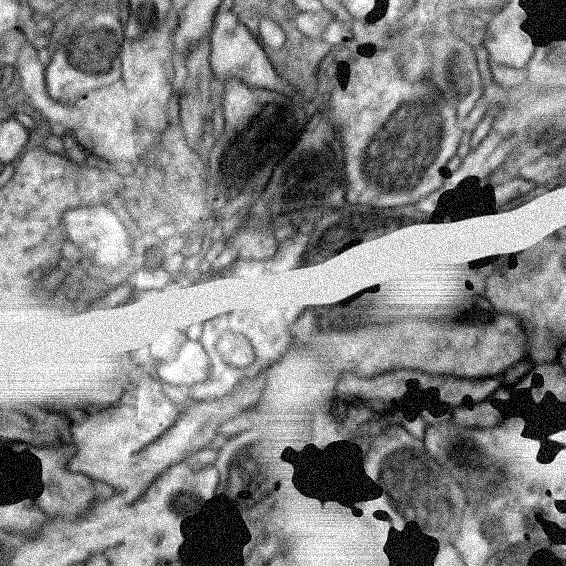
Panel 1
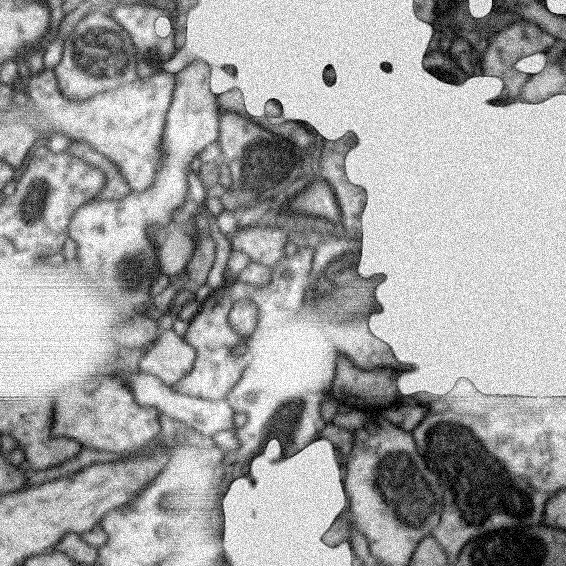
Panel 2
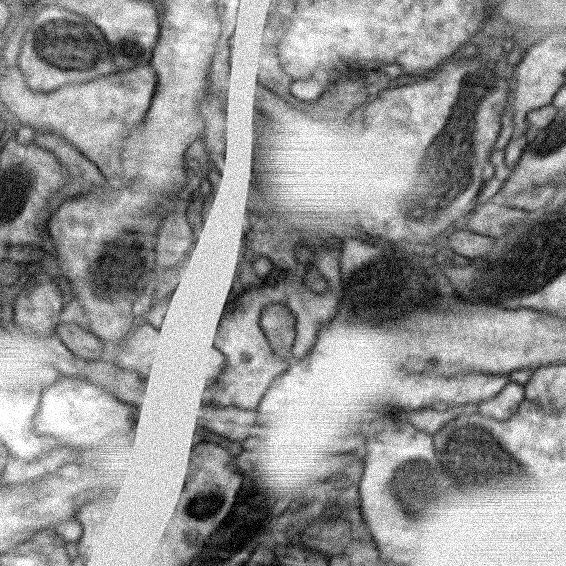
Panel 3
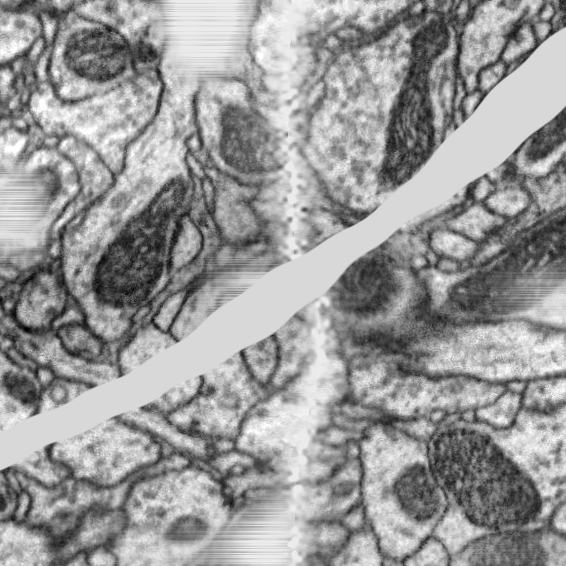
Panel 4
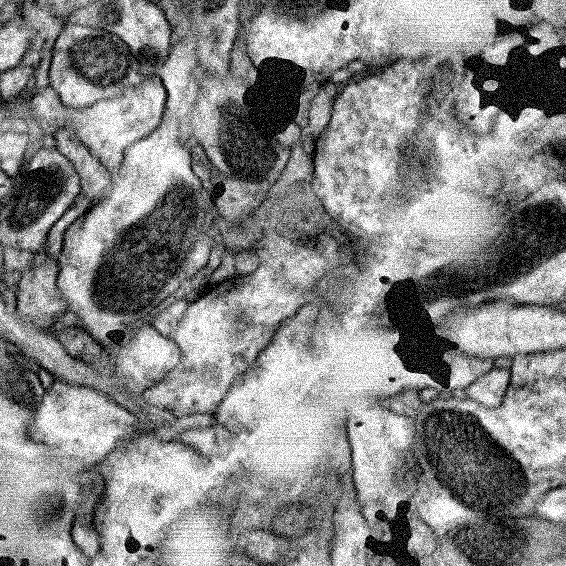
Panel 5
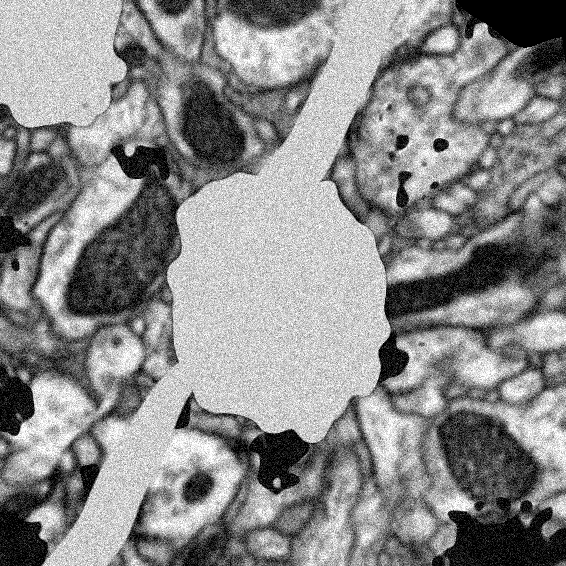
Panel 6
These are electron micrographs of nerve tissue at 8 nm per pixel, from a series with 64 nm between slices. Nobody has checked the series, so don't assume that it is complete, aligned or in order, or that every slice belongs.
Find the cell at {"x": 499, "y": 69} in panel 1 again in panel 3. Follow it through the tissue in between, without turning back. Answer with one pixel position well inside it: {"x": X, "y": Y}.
{"x": 542, "y": 118}

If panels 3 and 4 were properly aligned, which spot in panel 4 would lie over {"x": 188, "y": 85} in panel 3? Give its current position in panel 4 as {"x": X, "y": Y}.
{"x": 189, "y": 86}

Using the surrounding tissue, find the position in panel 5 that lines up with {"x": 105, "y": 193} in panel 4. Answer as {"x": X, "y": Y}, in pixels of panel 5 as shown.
{"x": 107, "y": 197}

